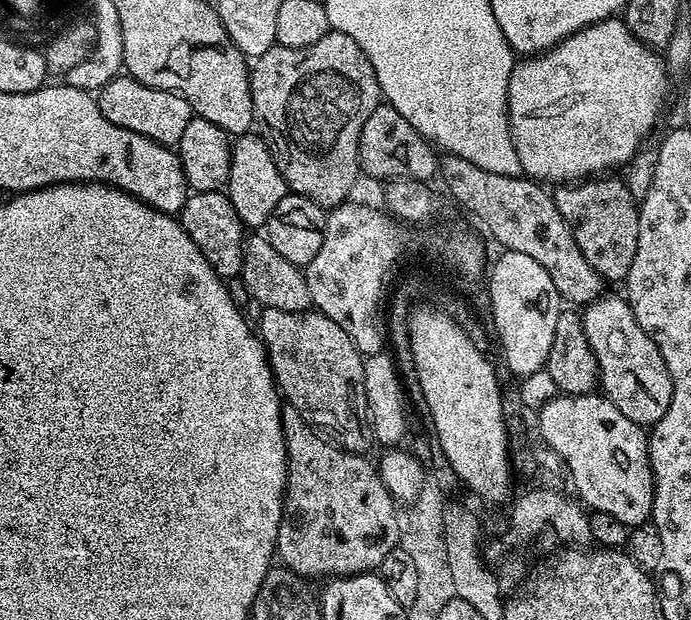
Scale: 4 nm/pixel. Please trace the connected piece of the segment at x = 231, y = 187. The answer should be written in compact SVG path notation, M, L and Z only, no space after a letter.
M245 134L232 140L232 157L230 158L230 178L226 195L234 206L238 218L245 229L256 230L267 225L270 214L274 214L274 206L289 195L288 184L282 178L278 166L272 157L269 141L257 134Z

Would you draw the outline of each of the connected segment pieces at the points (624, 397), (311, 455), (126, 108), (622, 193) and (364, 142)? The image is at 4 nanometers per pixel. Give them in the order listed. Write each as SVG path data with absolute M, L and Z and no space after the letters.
M603 294L583 309L584 333L600 367L600 388L630 422L657 424L672 401L672 379L666 362L650 334L638 326L627 299Z
M284 406L280 409L280 421L282 422L282 430L284 431L284 445L286 446L286 458L288 459L288 481L284 487L284 509L282 510L282 522L278 530L278 538L276 539L276 556L279 563L291 572L295 572L301 578L311 578L310 576L324 576L323 578L339 578L342 576L363 576L372 574L377 571L382 562L382 558L386 558L386 554L390 554L390 550L394 550L399 545L398 522L400 521L397 506L392 500L391 494L387 492L386 486L380 478L377 465L372 464L364 454L355 452L346 452L343 448L337 448L331 440L325 440L311 424L300 417L298 410Z
M121 74L100 89L98 103L102 114L114 122L114 126L122 126L126 130L134 130L146 138L159 144L169 146L179 145L182 130L188 125L193 115L192 107L177 92L167 92L146 86L132 79L127 74Z
M616 174L588 178L571 186L560 186L554 192L558 210L566 225L572 228L578 250L604 282L627 281L634 254L638 250L638 202L630 194L625 181Z
M387 102L380 103L379 106L377 106L375 110L372 111L370 118L366 118L366 126L362 130L362 138L360 139L360 166L365 177L373 176L377 182L393 180L399 176L409 176L415 180L422 180L425 182L431 181L431 176L433 175L435 177L438 172L438 160L436 156L432 157L432 152L434 153L433 145L429 143L429 141L425 140L424 137L420 135L418 130L414 130L414 126L410 126L410 122L406 122L406 118L402 118L402 114L398 114L398 110L394 110L391 104Z

